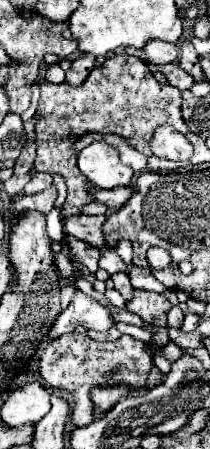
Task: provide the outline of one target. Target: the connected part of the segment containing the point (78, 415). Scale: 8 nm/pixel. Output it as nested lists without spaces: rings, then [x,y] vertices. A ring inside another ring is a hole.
[[[63,334],[51,340],[41,356],[39,356],[39,370],[45,386],[55,390],[69,392],[69,400],[73,406],[73,424],[87,426],[101,418],[97,408],[91,400],[91,390],[95,386],[127,386],[133,390],[143,390],[147,386],[147,378],[153,368],[153,358],[149,354],[147,342],[135,340],[131,336],[121,336],[115,342],[95,342],[87,334]]]

